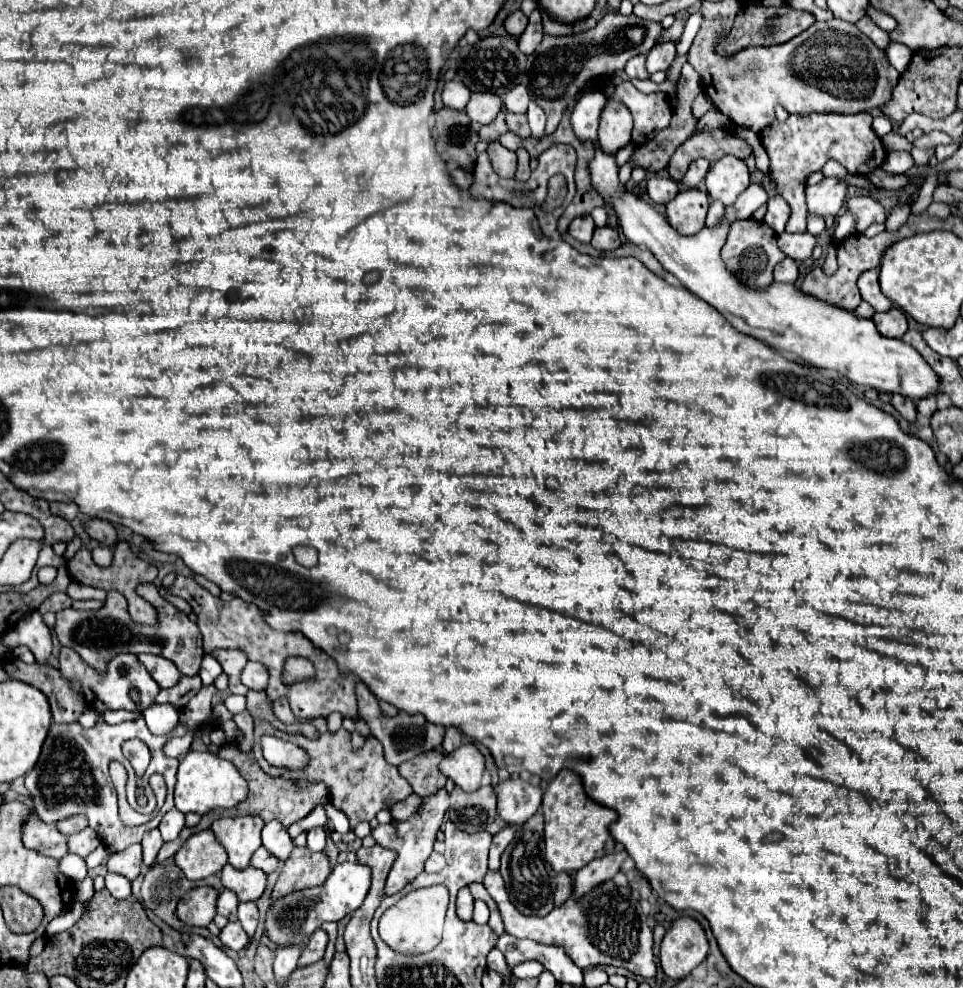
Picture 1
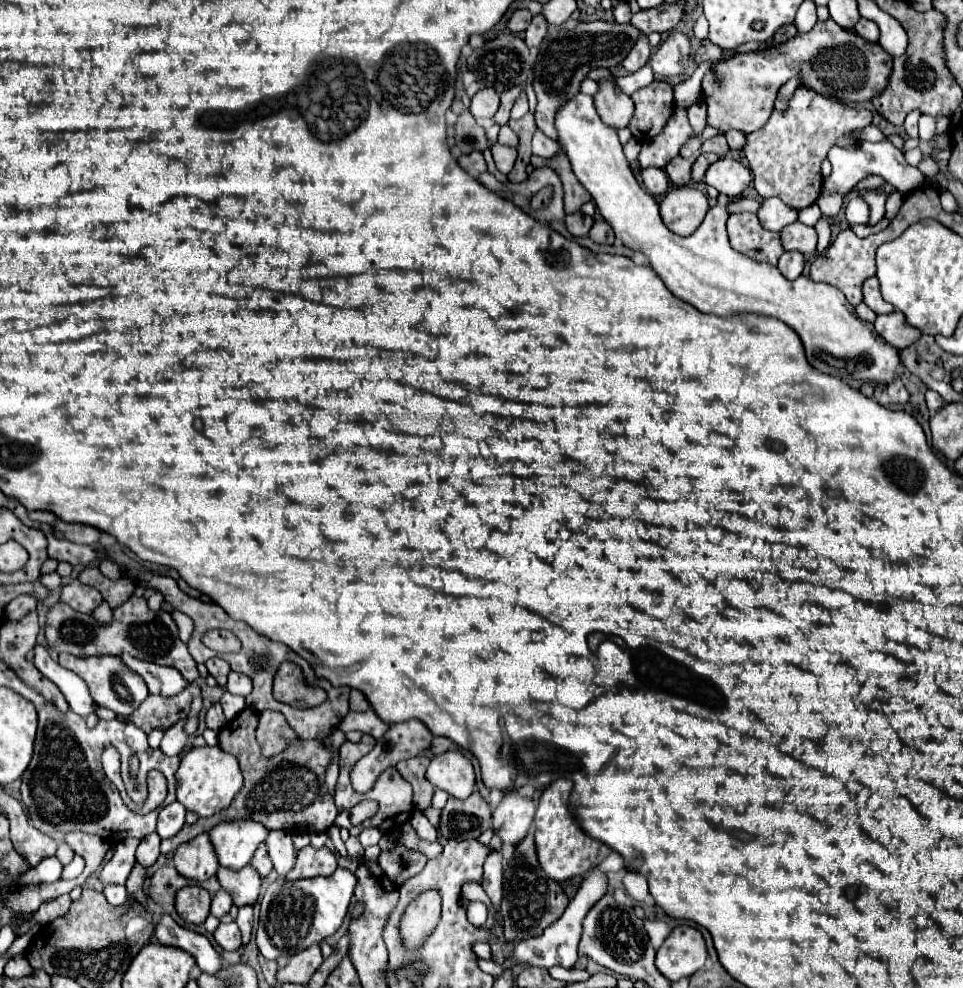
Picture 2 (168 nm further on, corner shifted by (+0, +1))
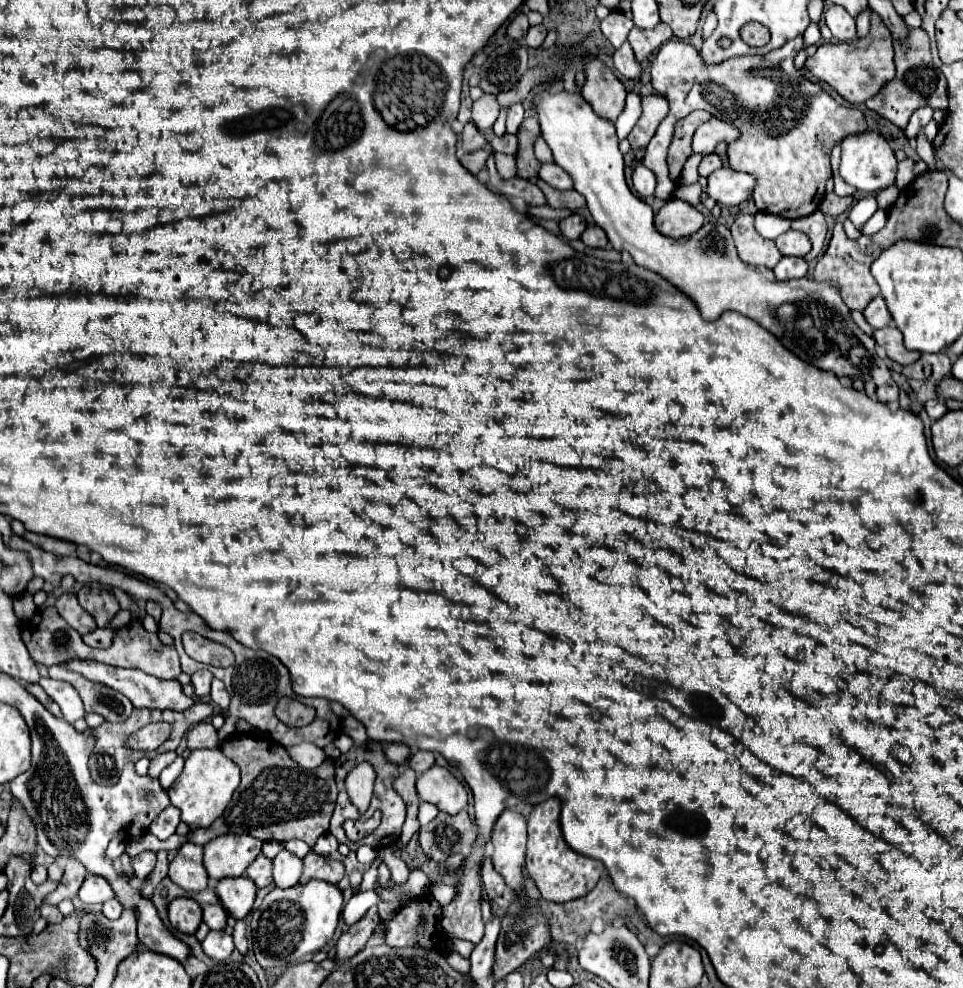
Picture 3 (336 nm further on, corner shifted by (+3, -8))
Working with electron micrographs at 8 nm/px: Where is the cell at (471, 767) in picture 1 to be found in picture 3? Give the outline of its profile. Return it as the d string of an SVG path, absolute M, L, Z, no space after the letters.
M433 765L417 777L417 795L421 801L435 805L439 811L449 815L455 815L467 807L465 787L439 765Z

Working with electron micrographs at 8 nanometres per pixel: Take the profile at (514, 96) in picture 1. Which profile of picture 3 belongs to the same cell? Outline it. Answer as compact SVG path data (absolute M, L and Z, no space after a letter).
M515 103L509 107L509 113L507 113L507 133L517 133L521 121L523 121L523 105Z

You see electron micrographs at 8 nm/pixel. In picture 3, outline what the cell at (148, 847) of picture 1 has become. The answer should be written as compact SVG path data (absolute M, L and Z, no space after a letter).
M145 851L145 853L137 855L137 857L133 859L133 871L135 871L135 877L141 879L141 881L145 881L147 875L153 871L155 861L157 861L157 859L155 859L155 853L151 853L151 851Z

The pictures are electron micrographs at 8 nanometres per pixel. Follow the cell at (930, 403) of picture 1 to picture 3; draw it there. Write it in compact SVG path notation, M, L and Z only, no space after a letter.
M929 399L929 401L925 403L925 411L927 411L927 415L935 421L935 419L939 419L939 417L943 417L943 415L947 413L947 407L945 407L945 403L939 401L939 399Z

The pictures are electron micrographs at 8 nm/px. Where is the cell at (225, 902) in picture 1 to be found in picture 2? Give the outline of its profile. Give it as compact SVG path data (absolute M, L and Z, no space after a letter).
M218 890L216 896L212 898L212 912L216 918L222 918L224 914L228 914L232 908L232 898L230 894L226 894L226 890Z

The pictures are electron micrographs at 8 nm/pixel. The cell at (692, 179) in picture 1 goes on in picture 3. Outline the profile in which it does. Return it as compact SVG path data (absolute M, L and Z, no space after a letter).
M711 153L711 155L707 155L707 157L703 157L701 159L701 165L699 165L699 175L701 177L709 177L715 169L719 169L723 163L721 163L721 159L715 155L715 153Z

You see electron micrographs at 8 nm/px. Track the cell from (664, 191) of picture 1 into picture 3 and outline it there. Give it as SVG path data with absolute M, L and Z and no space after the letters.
M639 163L635 169L633 169L633 189L641 195L641 197L647 197L647 195L653 195L655 191L655 175L643 165Z

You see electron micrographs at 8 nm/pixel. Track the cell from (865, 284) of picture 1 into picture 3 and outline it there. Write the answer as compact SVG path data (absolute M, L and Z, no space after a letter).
M875 297L863 311L867 323L873 327L873 329L883 329L891 323L891 313L887 311L887 305L883 301L883 297Z

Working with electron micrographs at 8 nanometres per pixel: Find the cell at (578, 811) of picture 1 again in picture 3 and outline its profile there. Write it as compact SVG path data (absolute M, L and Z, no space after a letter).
M551 797L539 805L529 815L527 821L527 875L535 881L541 897L551 903L565 903L571 899L579 899L587 895L595 883L599 881L603 873L603 863L597 859L589 859L585 855L575 853L561 835L559 825L559 813L561 813L561 801Z

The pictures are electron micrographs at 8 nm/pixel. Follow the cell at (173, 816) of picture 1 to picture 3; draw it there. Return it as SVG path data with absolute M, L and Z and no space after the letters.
M169 805L165 811L159 813L159 817L153 819L153 823L149 827L149 833L153 833L157 839L169 839L175 833L179 821L181 821L179 819L179 809Z

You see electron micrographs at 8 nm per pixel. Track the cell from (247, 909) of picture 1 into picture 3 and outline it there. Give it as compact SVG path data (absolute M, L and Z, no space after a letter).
M237 921L235 931L233 931L233 939L235 939L235 947L241 955L247 953L247 937L245 937L245 921Z

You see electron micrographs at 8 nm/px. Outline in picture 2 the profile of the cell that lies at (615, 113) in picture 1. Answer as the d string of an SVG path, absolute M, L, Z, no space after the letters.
M600 80L600 90L594 96L596 110L602 122L614 130L622 130L630 124L634 114L634 102L628 94L622 94L614 88L612 80Z

